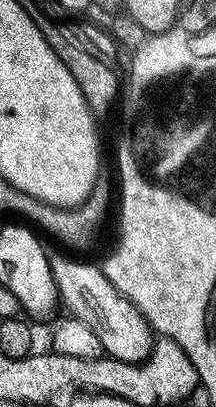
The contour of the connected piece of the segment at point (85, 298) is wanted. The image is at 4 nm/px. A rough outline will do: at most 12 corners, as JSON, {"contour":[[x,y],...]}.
{"contour":[[49,253],[59,301],[123,362],[154,331],[99,265]]}

